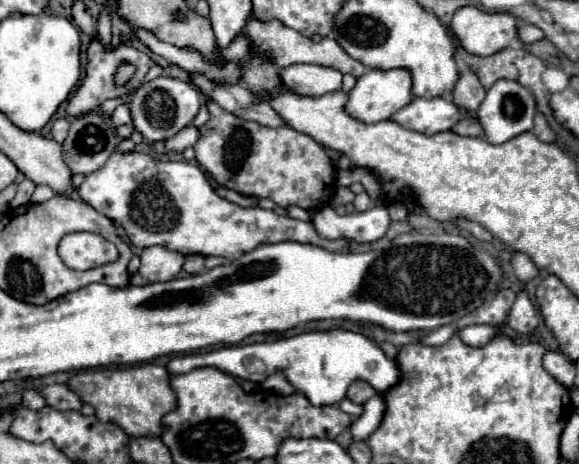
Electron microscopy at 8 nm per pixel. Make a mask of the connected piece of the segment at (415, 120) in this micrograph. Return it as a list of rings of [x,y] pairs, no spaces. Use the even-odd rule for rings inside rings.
[[[414,98],[408,106],[398,110],[390,120],[400,126],[422,132],[438,134],[450,130],[460,120],[460,108],[446,98]]]

